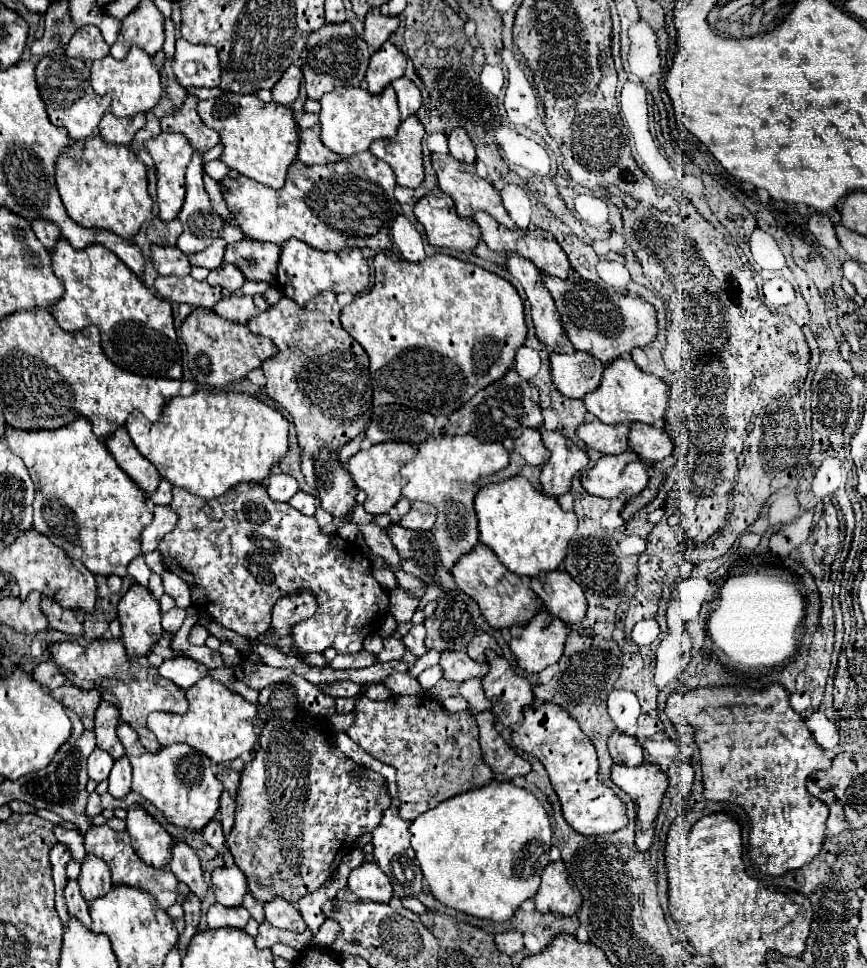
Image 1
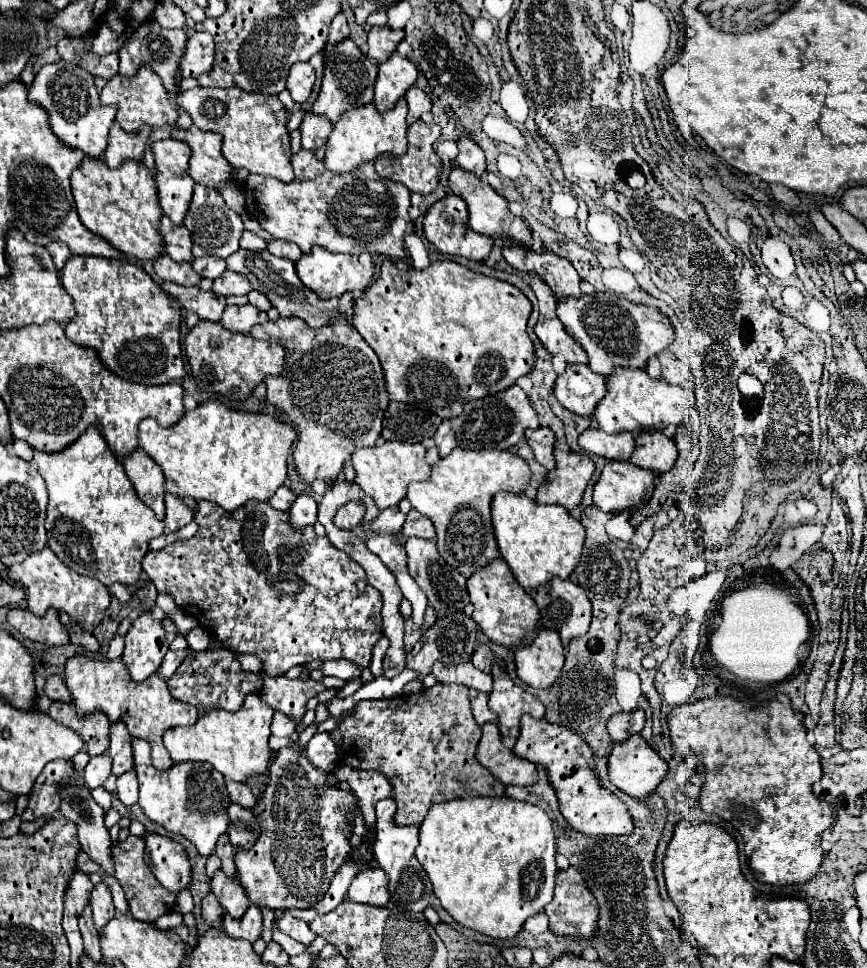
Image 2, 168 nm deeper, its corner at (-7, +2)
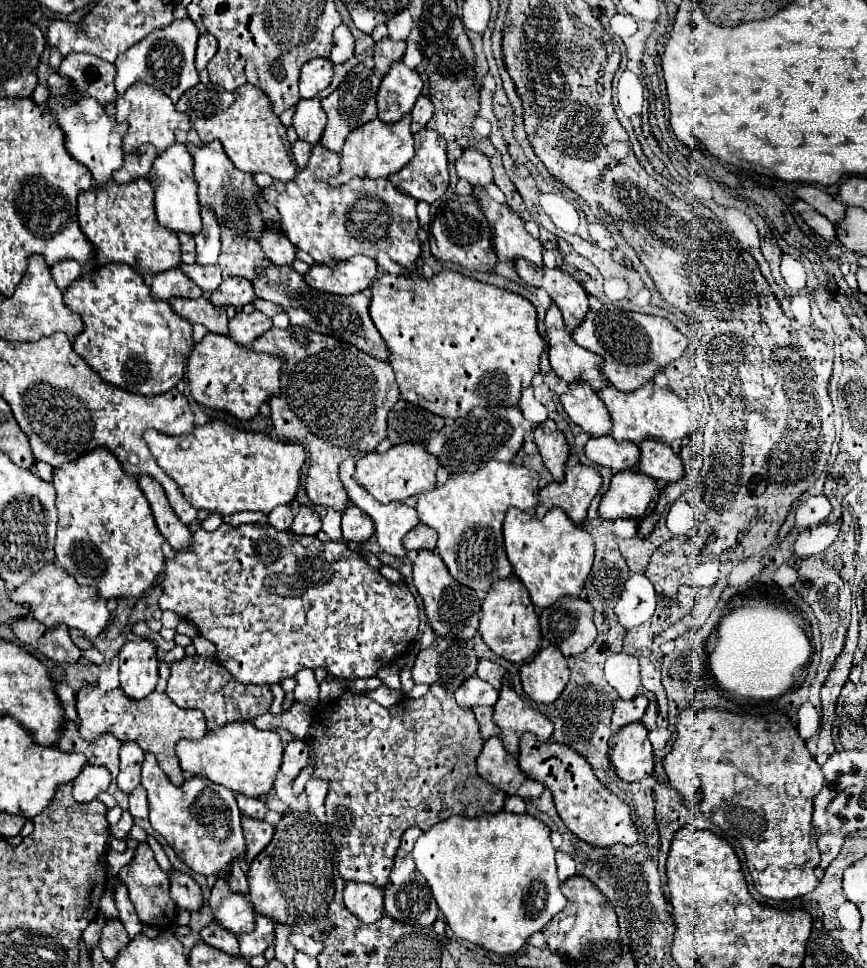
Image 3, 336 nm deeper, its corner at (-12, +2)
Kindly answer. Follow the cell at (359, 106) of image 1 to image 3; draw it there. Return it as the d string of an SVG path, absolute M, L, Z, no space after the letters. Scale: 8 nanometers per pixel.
M404 115L398 123L384 123L380 119L374 119L362 127L358 127L346 139L340 157L342 157L342 161L340 161L342 165L340 165L340 175L336 177L338 185L348 183L352 177L378 179L378 177L388 177L392 173L400 171L414 157L410 115Z

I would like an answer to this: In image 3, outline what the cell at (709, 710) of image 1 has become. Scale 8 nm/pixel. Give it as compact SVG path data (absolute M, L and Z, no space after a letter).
M686 709L678 717L676 739L672 751L664 757L664 771L670 785L682 793L686 806L690 795L701 793L704 797L698 803L698 809L728 837L740 841L754 887L762 897L788 901L810 893L818 885L814 869L820 861L820 851L816 843L818 833L812 825L812 799L822 789L824 773L810 757L806 743L798 737L798 731L786 715L768 719L734 715L718 709Z

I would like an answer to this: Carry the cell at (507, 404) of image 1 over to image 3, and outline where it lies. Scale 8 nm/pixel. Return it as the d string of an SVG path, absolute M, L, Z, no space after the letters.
M476 407L468 417L456 419L450 425L444 425L432 439L426 443L426 451L438 457L438 463L446 467L452 475L474 473L486 461L504 461L510 463L514 455L522 449L524 439L532 433L534 425L526 421L518 407Z

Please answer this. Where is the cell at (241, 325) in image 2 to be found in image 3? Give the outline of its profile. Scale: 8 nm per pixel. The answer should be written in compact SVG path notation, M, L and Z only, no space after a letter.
M254 311L250 315L246 313L236 313L234 319L230 319L230 333L228 337L236 341L238 345L250 347L254 339L258 339L262 333L266 333L272 327L272 319L266 317L260 311Z

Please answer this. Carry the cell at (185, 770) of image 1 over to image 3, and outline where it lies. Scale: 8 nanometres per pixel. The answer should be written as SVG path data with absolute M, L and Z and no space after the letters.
M146 753L142 765L142 787L148 791L150 823L176 851L176 855L200 875L228 877L232 861L244 857L240 809L234 793L202 777L192 777L182 787L176 787L158 767L158 761L152 757L152 753Z

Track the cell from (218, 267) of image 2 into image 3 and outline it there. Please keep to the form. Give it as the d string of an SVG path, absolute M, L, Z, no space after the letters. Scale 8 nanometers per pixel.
M180 265L180 269L184 271L186 277L190 277L190 281L194 281L202 291L208 291L212 293L220 281L222 281L222 275L220 275L220 267L218 265Z

